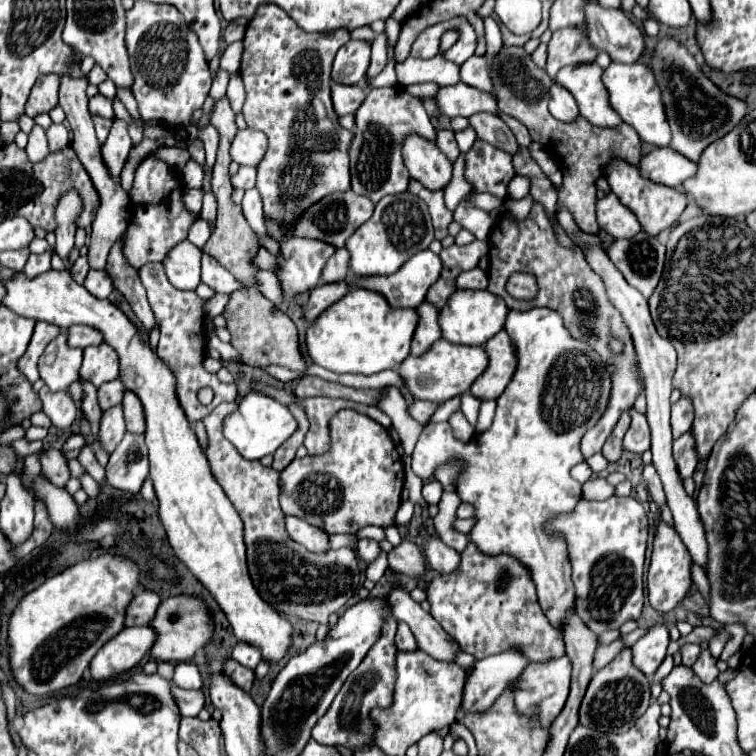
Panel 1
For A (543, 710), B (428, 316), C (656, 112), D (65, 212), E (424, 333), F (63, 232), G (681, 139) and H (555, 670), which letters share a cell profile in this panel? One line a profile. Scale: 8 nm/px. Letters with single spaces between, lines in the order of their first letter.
A H
B E
C
D F
G

